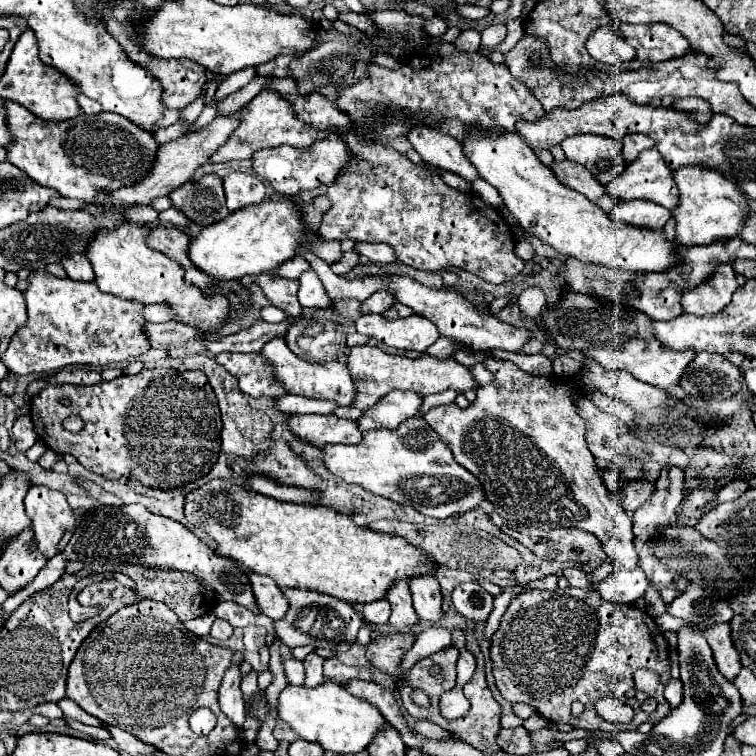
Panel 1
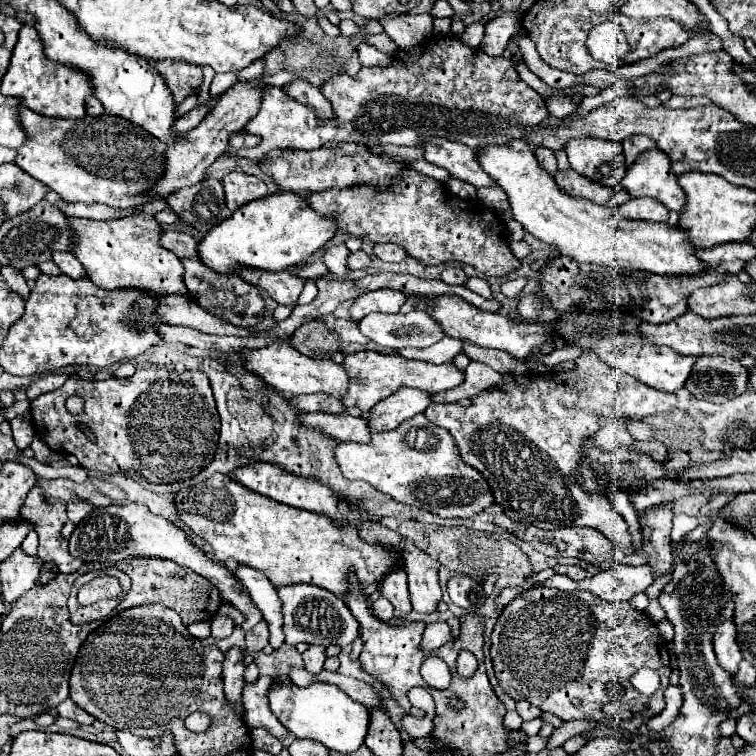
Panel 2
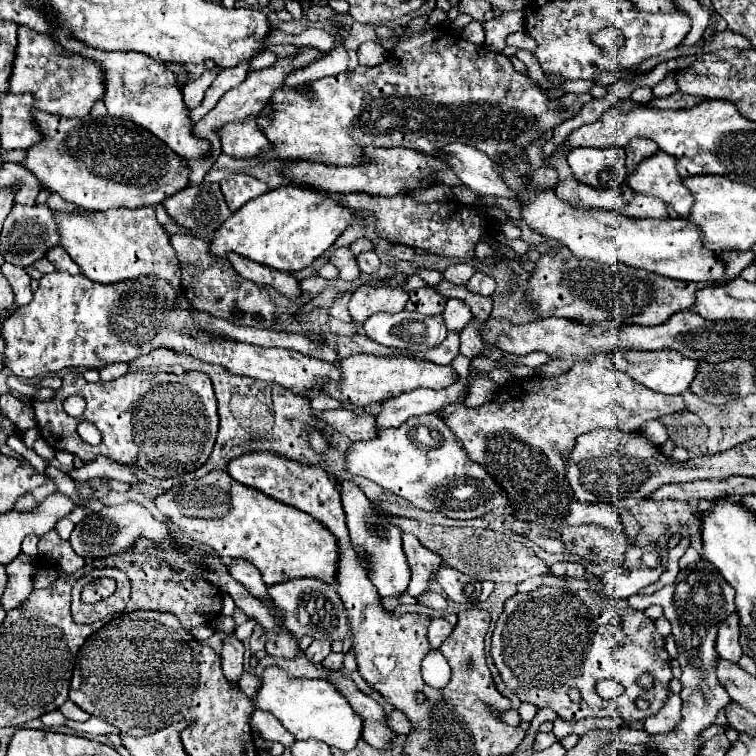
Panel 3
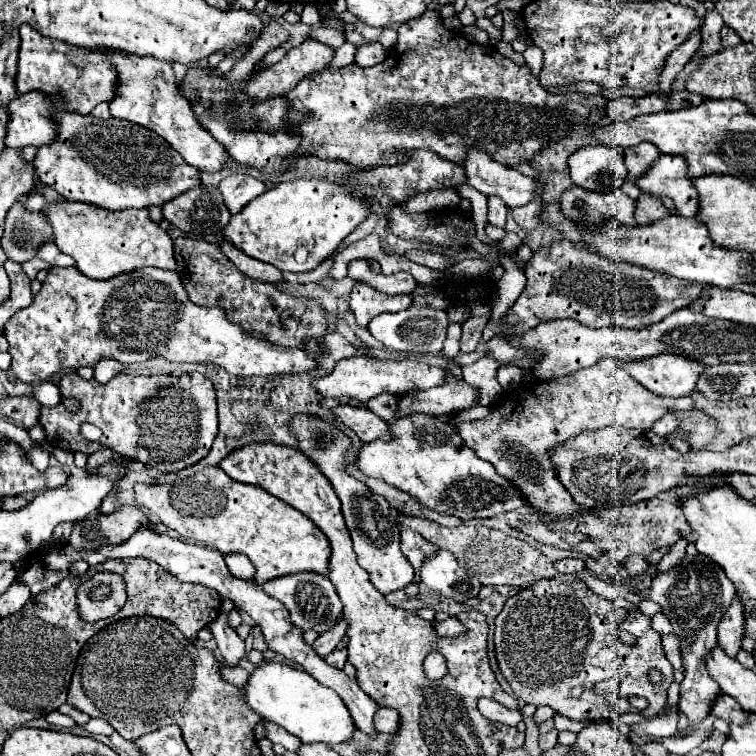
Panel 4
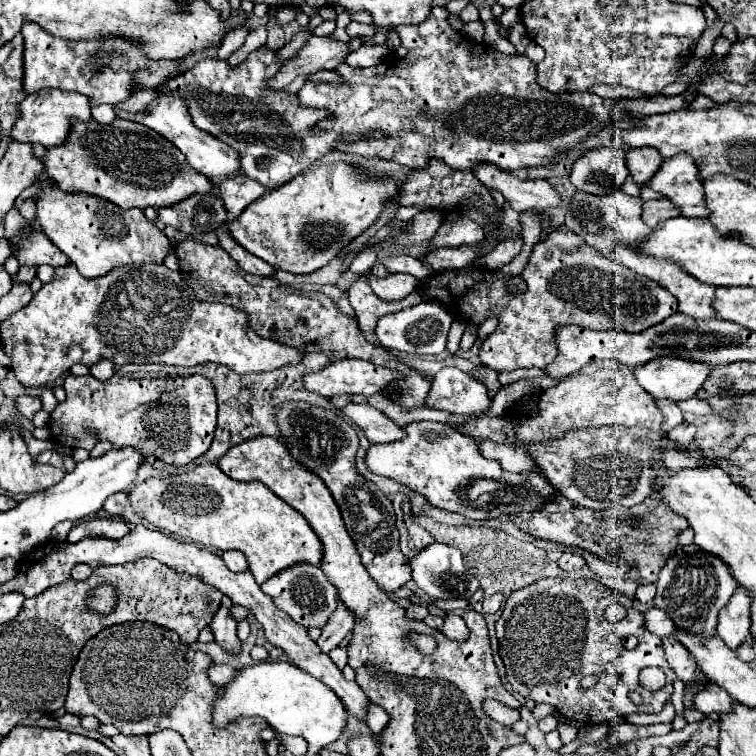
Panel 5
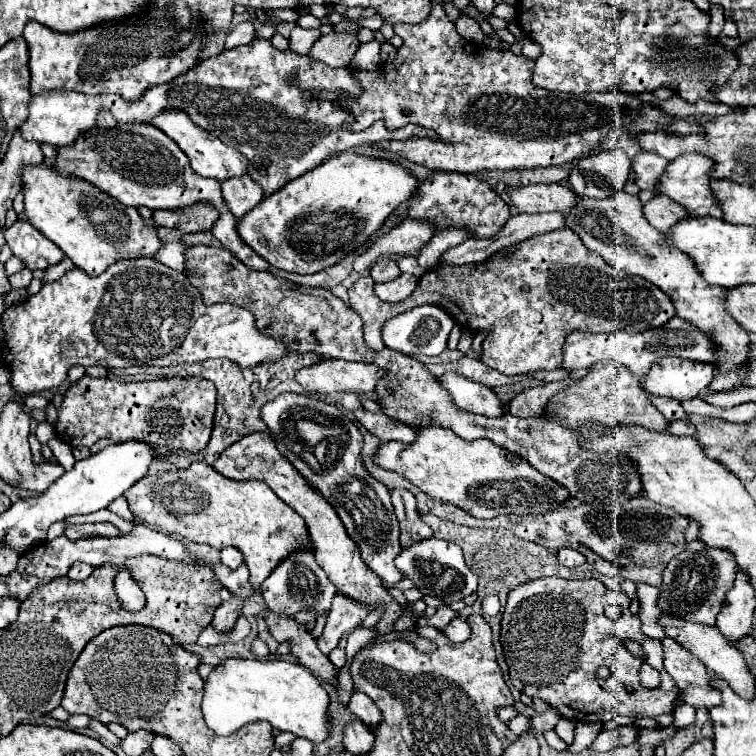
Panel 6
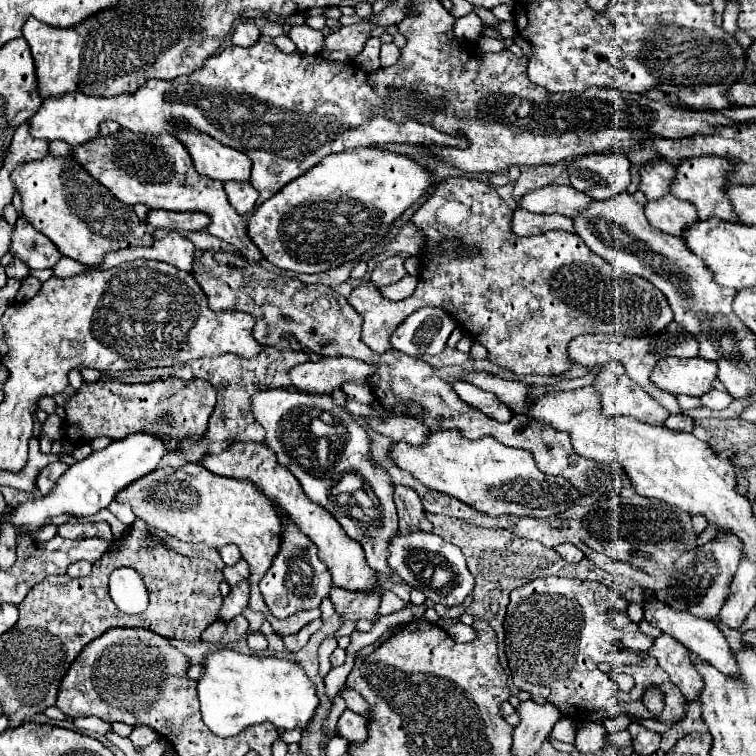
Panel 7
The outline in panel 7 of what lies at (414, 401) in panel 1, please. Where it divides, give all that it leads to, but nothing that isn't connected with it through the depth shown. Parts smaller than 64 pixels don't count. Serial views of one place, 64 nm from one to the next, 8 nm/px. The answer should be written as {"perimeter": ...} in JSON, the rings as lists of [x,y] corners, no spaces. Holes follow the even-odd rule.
{"perimeter":[[[456,380],[452,382],[452,388],[456,390],[456,394],[470,406],[482,410],[484,414],[496,418],[498,422],[508,422],[512,418],[512,410],[500,402],[496,396],[492,396],[490,392],[484,392],[480,388],[474,388],[472,384],[468,382],[462,382],[462,380]]]}

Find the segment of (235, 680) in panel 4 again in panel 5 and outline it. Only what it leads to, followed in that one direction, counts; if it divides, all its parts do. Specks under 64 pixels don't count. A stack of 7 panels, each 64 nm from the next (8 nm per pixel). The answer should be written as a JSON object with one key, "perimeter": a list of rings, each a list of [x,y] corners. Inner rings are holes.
{"perimeter":[[[214,664],[210,670],[208,670],[208,676],[214,680],[214,684],[224,684],[232,678],[234,674],[234,668],[232,666],[220,666],[220,664]]]}

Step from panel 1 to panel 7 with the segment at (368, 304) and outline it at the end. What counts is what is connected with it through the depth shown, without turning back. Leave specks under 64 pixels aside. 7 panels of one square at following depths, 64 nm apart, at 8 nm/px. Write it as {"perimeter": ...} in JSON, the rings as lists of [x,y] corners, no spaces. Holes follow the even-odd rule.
{"perimeter":[[[448,178],[442,180],[434,186],[430,198],[418,208],[418,212],[412,216],[412,224],[420,230],[420,234],[424,236],[424,248],[428,250],[426,254],[422,254],[422,270],[420,270],[420,282],[414,290],[412,296],[400,300],[400,302],[388,302],[388,298],[384,298],[380,294],[378,288],[372,288],[372,282],[362,282],[358,288],[354,288],[350,292],[350,296],[346,298],[348,304],[352,304],[352,308],[364,318],[364,326],[362,326],[362,342],[374,350],[374,352],[388,352],[392,350],[390,344],[390,334],[396,330],[396,324],[400,324],[400,320],[406,320],[412,312],[424,308],[424,306],[436,306],[446,310],[450,316],[456,318],[456,322],[460,326],[464,326],[464,330],[472,336],[472,340],[478,340],[486,350],[488,350],[488,360],[500,364],[502,368],[510,368],[516,374],[564,374],[566,370],[572,368],[572,360],[568,356],[568,344],[570,340],[574,340],[580,334],[622,334],[622,336],[642,336],[642,334],[652,334],[652,332],[662,332],[668,322],[672,322],[672,310],[664,298],[664,294],[654,288],[652,284],[648,284],[648,280],[638,278],[638,276],[624,276],[622,272],[616,272],[612,268],[612,264],[608,264],[608,260],[596,256],[584,242],[580,236],[572,234],[572,232],[544,232],[544,234],[536,234],[536,236],[516,236],[512,232],[512,210],[510,206],[496,194],[496,190],[484,182],[478,180],[468,180],[468,178]],[[444,240],[458,240],[460,244],[452,250],[440,250],[440,244]],[[464,248],[472,248],[472,254],[460,254],[460,250]]]}

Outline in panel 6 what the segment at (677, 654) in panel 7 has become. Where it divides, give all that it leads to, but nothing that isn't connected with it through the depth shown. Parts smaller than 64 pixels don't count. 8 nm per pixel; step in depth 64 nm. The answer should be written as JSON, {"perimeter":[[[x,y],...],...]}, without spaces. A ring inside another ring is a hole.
{"perimeter":[[[672,638],[662,640],[664,648],[664,668],[682,690],[682,700],[692,704],[694,708],[710,708],[720,704],[720,694],[710,688],[710,674],[688,652],[684,646],[674,642]]]}

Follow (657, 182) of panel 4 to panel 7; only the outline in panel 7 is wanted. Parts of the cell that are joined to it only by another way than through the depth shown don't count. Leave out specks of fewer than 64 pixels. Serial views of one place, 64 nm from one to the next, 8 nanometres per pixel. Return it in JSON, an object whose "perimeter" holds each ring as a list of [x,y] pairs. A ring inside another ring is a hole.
{"perimeter":[[[700,156],[700,158],[690,158],[684,160],[678,168],[676,168],[676,176],[674,176],[674,184],[672,184],[672,194],[678,196],[680,200],[686,200],[690,204],[696,206],[700,220],[708,220],[708,218],[720,218],[720,220],[728,220],[728,222],[738,222],[738,216],[732,208],[732,202],[728,200],[728,186],[732,184],[728,180],[728,176],[734,172],[732,162],[728,162],[722,156]]]}

